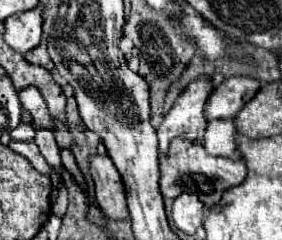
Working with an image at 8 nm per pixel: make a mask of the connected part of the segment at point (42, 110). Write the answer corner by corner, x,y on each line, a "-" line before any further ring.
34,86
20,90
18,96
20,96
22,106
32,114
34,126
36,126
36,128
46,128
46,130
52,130
52,132
54,132
56,124
54,124
54,118
50,116
50,112
48,112
48,108
46,108
44,96
42,96

